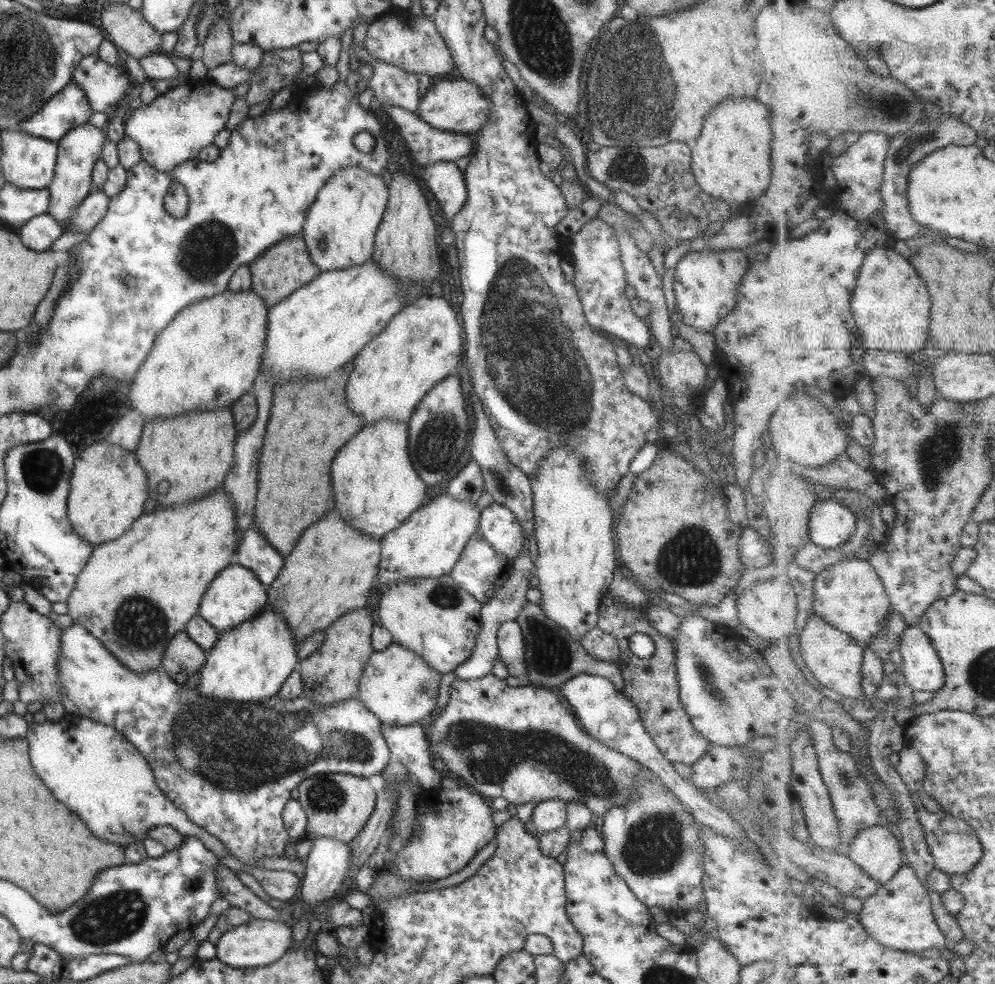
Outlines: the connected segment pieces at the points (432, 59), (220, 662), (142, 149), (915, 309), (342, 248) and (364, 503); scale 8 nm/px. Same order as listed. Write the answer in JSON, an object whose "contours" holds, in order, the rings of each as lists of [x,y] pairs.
{"contours":[[[[391,6],[386,14],[375,18],[368,26],[363,44],[372,59],[398,66],[407,73],[417,75],[422,72],[433,76],[445,74],[454,67],[451,54],[431,18],[413,16],[408,10],[397,7]]],[[[266,605],[253,618],[248,618],[227,632],[219,632],[217,642],[206,652],[204,660],[199,670],[199,684],[196,686],[199,696],[233,703],[253,703],[274,696],[294,670],[299,658],[286,622]]],[[[193,77],[172,89],[167,87],[164,93],[158,94],[155,100],[146,105],[134,104],[123,119],[123,135],[139,146],[140,160],[155,170],[171,172],[182,162],[190,158],[197,158],[202,148],[213,143],[215,134],[225,128],[234,98],[231,89],[215,86],[209,78]]],[[[878,247],[870,251],[861,269],[852,301],[854,317],[862,332],[864,349],[895,354],[923,350],[929,340],[931,298],[915,266],[893,249]]],[[[358,166],[336,170],[324,182],[307,209],[300,233],[310,261],[320,272],[343,270],[371,259],[375,232],[381,223],[387,199],[385,178],[369,174]]],[[[382,418],[377,422],[372,424],[363,425],[362,429],[357,433],[353,434],[352,437],[343,445],[334,456],[330,466],[330,488],[333,491],[334,509],[338,512],[340,519],[348,524],[351,528],[355,530],[360,530],[362,534],[370,536],[375,540],[380,540],[380,538],[390,530],[395,527],[401,526],[405,519],[414,511],[419,509],[426,500],[421,500],[425,496],[425,484],[421,482],[419,475],[413,470],[413,465],[408,457],[407,452],[407,425],[405,422],[397,422],[396,420],[390,420],[389,418]]]]}

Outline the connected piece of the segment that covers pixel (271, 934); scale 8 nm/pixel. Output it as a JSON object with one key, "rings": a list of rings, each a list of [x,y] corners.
{"rings":[[[246,919],[245,923],[235,926],[222,933],[220,939],[214,944],[216,956],[224,965],[233,968],[255,968],[267,966],[279,960],[292,943],[291,925],[285,921],[267,919]]]}

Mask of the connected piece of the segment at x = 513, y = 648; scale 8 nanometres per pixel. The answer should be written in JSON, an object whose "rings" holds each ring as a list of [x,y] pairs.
{"rings":[[[515,620],[503,622],[496,632],[498,657],[504,662],[508,674],[526,683],[525,663],[523,662],[523,637]]]}

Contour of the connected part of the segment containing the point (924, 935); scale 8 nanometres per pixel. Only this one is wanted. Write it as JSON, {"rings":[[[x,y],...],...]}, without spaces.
{"rings":[[[906,861],[889,882],[880,885],[875,896],[864,899],[859,919],[875,940],[895,950],[914,953],[929,948],[941,950],[950,945],[949,939],[936,921],[929,889],[924,886],[914,867]]]}

